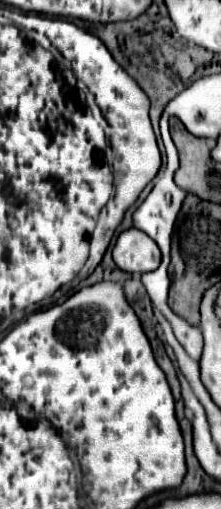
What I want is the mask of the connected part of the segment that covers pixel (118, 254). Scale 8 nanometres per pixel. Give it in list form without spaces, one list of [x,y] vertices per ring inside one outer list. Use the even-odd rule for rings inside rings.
[[[131,227],[117,237],[113,247],[113,261],[121,271],[147,273],[159,265],[161,251],[149,235]]]

